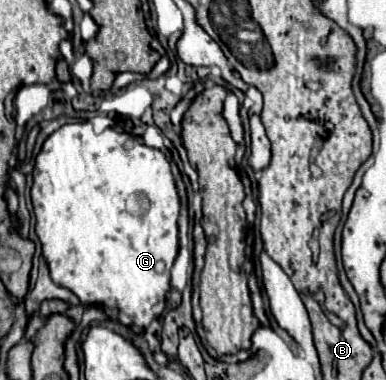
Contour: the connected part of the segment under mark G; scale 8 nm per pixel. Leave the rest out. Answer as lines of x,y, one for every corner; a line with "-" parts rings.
89,121
83,123
69,123
63,125
61,129
57,129
53,135
47,137
47,141
43,143
41,153
37,155
35,161
35,169
33,169
33,187
31,187
31,199
33,199
33,209
35,209
35,217
37,217
37,227
35,233
41,239
43,245
43,257
47,261
51,279
73,291
81,303
101,303
103,307
117,307
121,313
129,315
135,321
145,321
151,323
155,317
155,305
165,301
167,293
169,293
169,271
171,265
177,257
177,249
179,249
179,231
177,231
177,217
179,217
179,195
177,195
177,187
175,187
175,179
171,173
171,165
165,159
165,155
159,149
147,147
141,139
131,137
129,133
121,131
121,129
105,129
103,133
95,133
93,125

